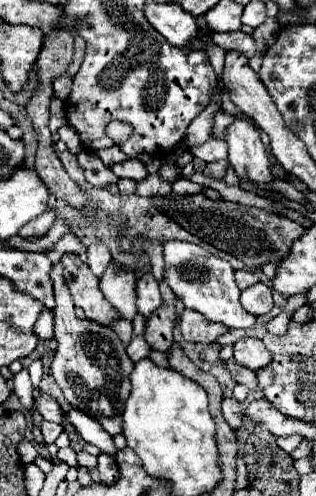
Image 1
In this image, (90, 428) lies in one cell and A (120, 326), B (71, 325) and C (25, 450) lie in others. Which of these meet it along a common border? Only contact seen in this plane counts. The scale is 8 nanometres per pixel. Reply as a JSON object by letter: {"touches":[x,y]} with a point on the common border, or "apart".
{"A":"apart","B":{"touches":[93,418]},"C":"apart"}

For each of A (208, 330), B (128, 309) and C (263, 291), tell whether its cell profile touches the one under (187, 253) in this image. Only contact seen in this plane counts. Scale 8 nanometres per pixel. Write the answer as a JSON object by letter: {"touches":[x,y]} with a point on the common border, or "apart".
{"A":{"touches":[206,318]},"B":"apart","C":{"touches":[244,308]}}

